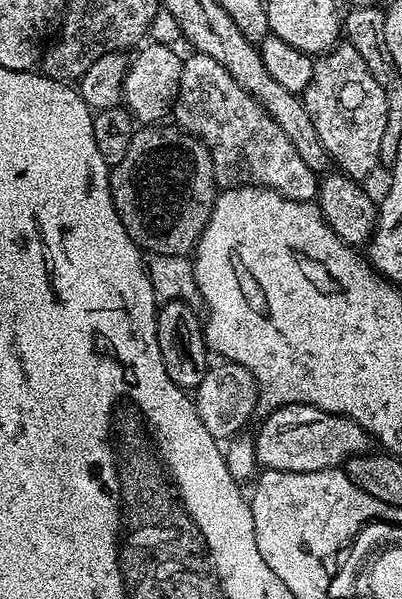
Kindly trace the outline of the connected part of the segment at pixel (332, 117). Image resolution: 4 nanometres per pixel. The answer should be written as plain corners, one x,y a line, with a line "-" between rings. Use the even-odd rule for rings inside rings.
341,41
315,60
314,77
310,77
302,98
310,121
314,121
314,129
318,129
318,141
322,141
329,160
341,172
351,179
364,181
376,166
381,166
386,93
382,93
382,85
374,81
374,73
366,69
366,61
362,61
352,43

